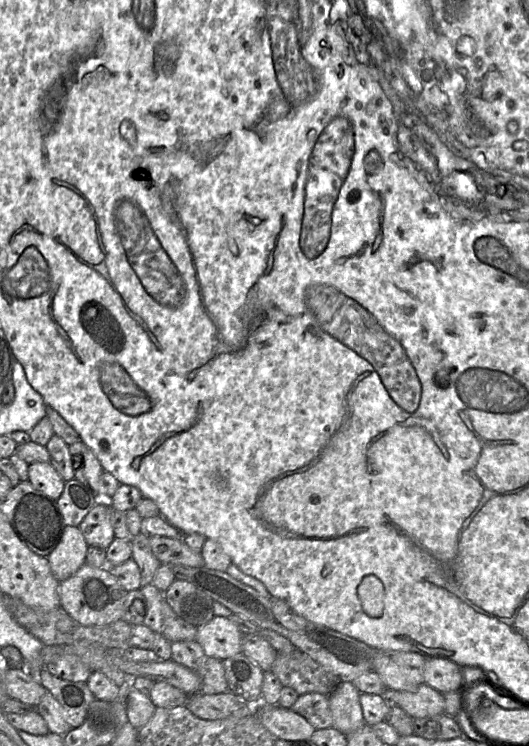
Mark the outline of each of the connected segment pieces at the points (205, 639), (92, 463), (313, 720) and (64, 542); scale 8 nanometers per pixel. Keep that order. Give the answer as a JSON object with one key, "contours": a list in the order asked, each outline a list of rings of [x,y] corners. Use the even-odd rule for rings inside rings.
{"contours":[[[[214,616],[208,623],[196,627],[196,640],[206,655],[224,660],[242,653],[243,635],[227,617]]],[[[82,441],[69,445],[75,477],[98,495],[98,482],[103,467],[93,451]]],[[[320,693],[299,695],[290,709],[303,716],[315,729],[333,727],[333,716],[329,706],[329,695]]],[[[65,526],[59,543],[47,556],[51,571],[59,582],[85,564],[88,547],[79,526]]]]}

